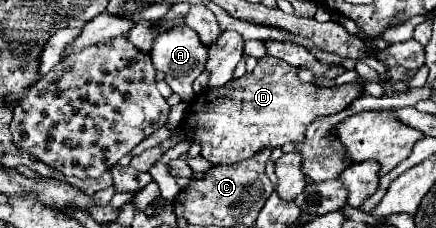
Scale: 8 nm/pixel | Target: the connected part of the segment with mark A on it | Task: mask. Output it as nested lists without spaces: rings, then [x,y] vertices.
[[[186,24],[174,26],[166,32],[160,32],[154,48],[152,48],[152,64],[156,70],[162,70],[166,74],[166,82],[168,86],[174,90],[174,94],[178,94],[182,100],[192,100],[194,92],[192,92],[192,82],[204,72],[204,66],[208,62],[208,50],[206,46],[200,42],[198,34],[188,28]]]

